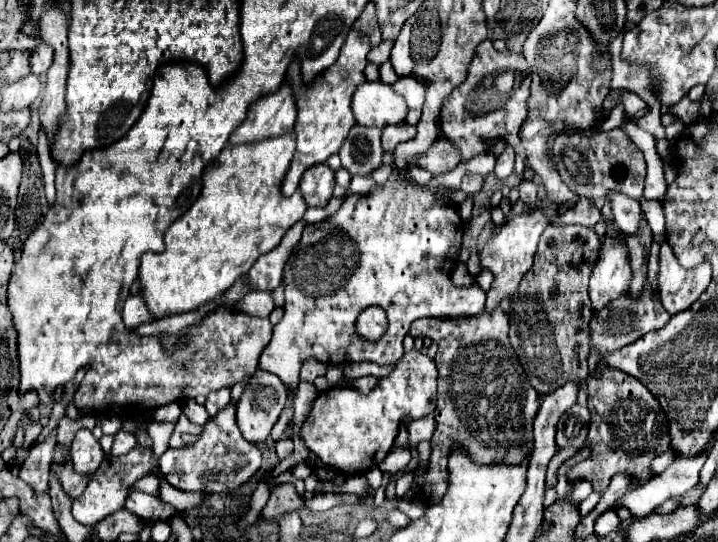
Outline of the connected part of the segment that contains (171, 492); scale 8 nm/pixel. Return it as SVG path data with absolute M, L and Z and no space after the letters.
M160 472L158 477L161 481L160 496L162 496L162 500L172 504L178 512L198 507L200 500L204 498L200 492L182 492L182 490L170 488L170 484L166 484L166 479Z

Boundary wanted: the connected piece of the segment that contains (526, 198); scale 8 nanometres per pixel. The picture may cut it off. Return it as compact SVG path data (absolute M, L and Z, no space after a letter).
M520 180L518 184L518 192L520 192L520 200L526 204L526 206L536 206L538 202L538 186L534 182L528 182L528 180Z

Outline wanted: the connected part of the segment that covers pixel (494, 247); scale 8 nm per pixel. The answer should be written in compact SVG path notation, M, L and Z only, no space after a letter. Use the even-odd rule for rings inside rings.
M528 208L524 214L510 216L506 220L506 224L502 226L502 230L496 234L496 238L492 238L484 246L484 250L480 254L482 268L486 268L494 274L494 282L492 282L492 288L490 288L488 300L486 300L486 310L496 308L502 298L514 296L518 292L522 276L532 268L532 258L534 258L534 252L538 246L538 238L546 226L548 226L548 216L544 214L544 210L542 208Z

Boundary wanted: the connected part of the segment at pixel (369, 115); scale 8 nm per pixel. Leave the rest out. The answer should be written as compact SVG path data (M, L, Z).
M364 82L354 92L352 110L358 124L374 128L400 124L408 114L404 96L396 94L392 86L384 82Z

